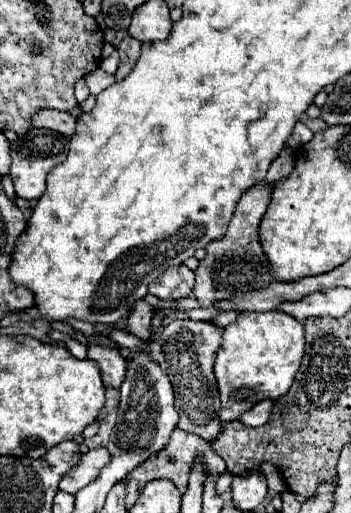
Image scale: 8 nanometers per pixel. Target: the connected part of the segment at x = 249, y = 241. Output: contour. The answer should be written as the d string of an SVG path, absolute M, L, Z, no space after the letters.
M261 181L255 183L255 187L249 187L235 209L235 215L229 221L229 229L221 239L209 241L207 255L203 261L199 261L199 267L195 271L195 287L193 293L199 299L201 307L209 307L217 299L229 299L235 295L245 295L249 291L267 287L275 281L271 263L267 261L267 255L263 253L261 241L259 241L259 223L269 207L269 199L273 193L273 183Z

